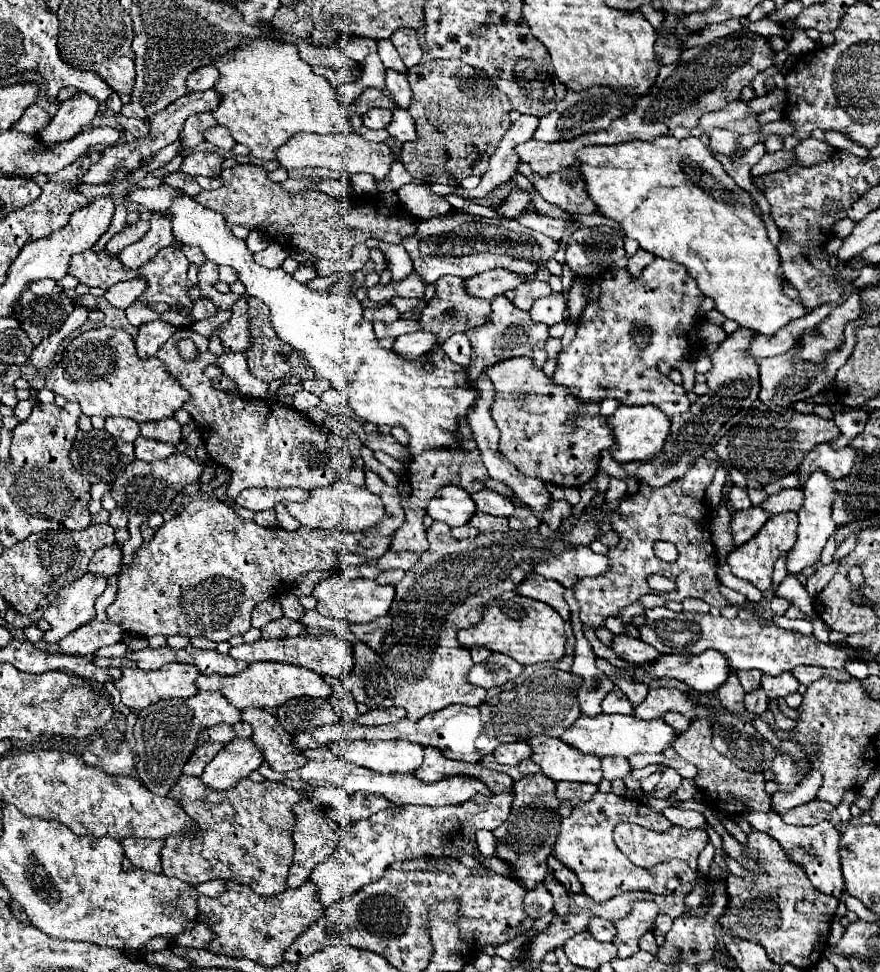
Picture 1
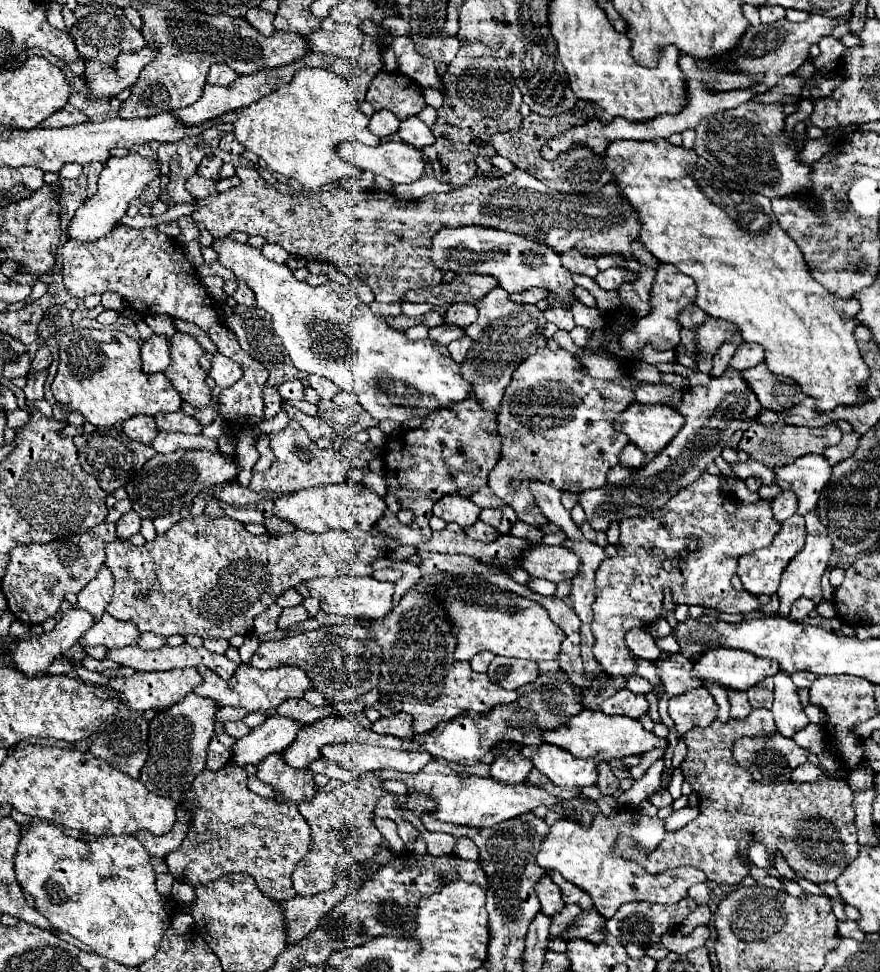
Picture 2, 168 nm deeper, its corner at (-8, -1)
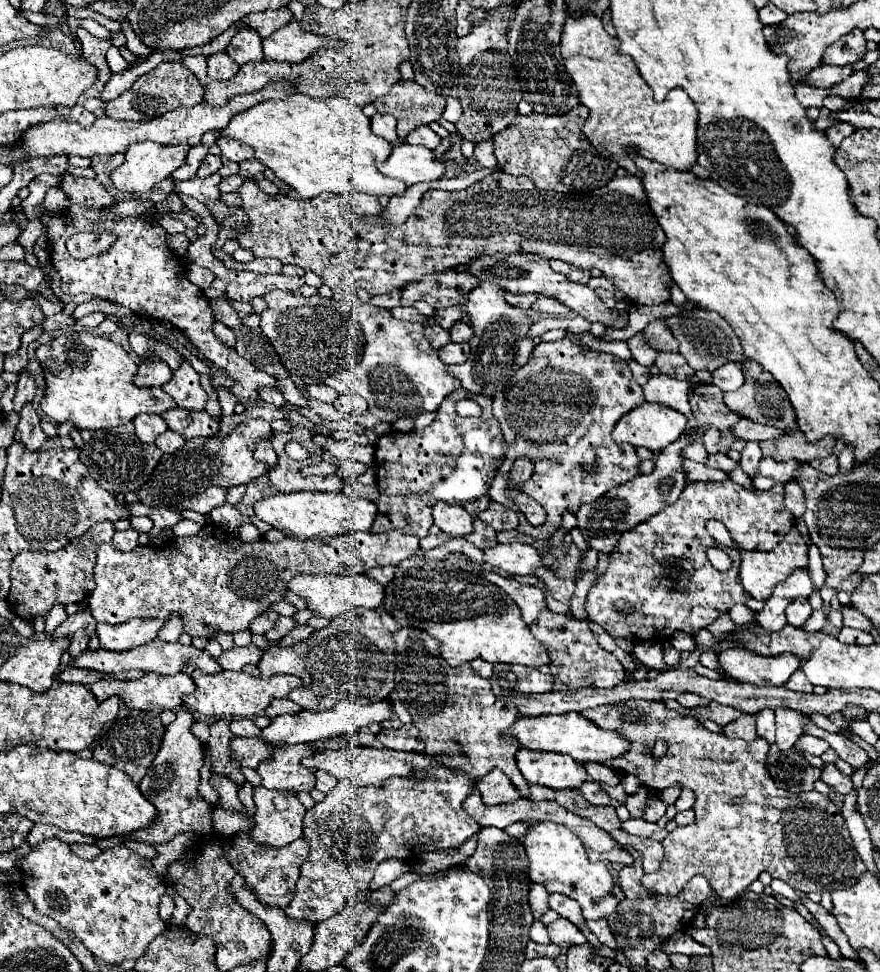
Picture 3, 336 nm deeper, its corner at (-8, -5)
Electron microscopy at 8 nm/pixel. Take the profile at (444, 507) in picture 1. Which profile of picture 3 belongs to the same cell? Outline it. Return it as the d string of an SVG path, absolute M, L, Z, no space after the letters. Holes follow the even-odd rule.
M438 502L434 506L434 522L440 526L440 530L456 536L466 536L472 532L474 518L458 504L444 504Z

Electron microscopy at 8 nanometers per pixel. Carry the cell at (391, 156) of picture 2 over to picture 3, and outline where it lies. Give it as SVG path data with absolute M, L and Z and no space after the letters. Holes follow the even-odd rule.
M396 144L388 160L378 162L378 170L390 178L402 180L406 186L418 182L432 182L444 174L446 164L434 158L434 152L426 146Z

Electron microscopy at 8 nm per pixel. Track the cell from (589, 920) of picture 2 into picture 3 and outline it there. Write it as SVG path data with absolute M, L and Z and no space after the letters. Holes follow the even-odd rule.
M558 918L556 922L552 922L548 926L548 932L552 936L552 942L562 948L570 948L574 944L586 944L586 936L580 932L578 926L568 922L568 918Z

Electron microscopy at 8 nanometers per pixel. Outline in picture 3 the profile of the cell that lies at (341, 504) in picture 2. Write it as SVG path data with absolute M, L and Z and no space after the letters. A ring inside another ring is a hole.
M292 492L266 496L254 504L254 512L260 520L282 530L290 538L326 538L346 532L366 532L372 528L378 508L374 502L360 496L346 496L344 492Z

